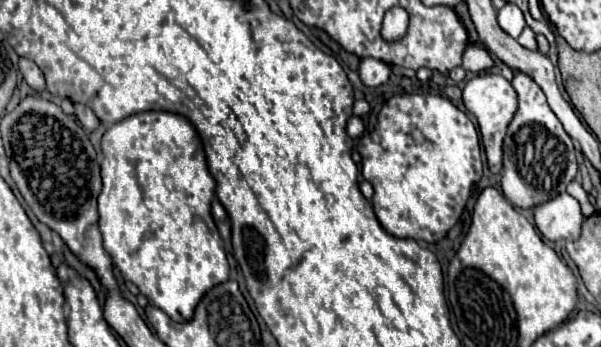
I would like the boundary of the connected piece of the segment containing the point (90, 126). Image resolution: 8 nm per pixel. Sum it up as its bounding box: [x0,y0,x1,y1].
[74,103,98,131]

